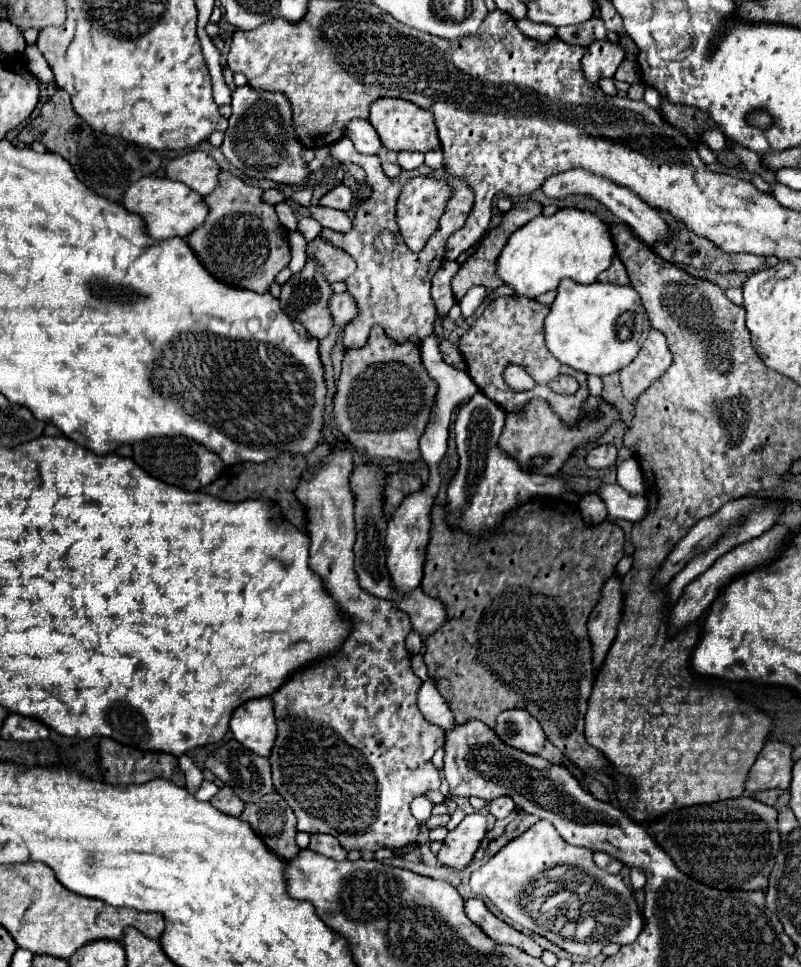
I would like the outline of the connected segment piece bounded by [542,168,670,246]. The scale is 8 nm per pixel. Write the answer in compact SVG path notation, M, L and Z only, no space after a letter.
M572 168L568 172L562 172L562 174L554 174L550 176L544 186L542 186L544 194L550 196L550 198L562 198L562 196L568 196L568 194L584 194L584 196L592 196L596 198L598 202L602 202L616 218L620 218L622 222L626 222L646 244L656 244L658 240L666 240L670 236L668 232L668 224L664 222L664 218L654 210L650 208L646 202L642 202L632 190L624 188L624 186L618 186L614 184L612 180L604 180L604 176L596 176L584 168Z

